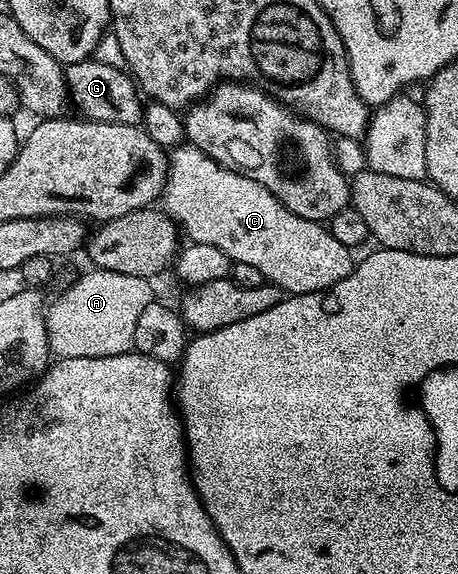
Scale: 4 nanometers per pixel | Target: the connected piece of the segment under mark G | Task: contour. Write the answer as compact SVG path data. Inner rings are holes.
M89 57L69 63L64 67L64 80L68 86L71 106L77 107L79 114L93 123L121 123L137 125L143 120L145 104L131 74L125 68L114 68Z

